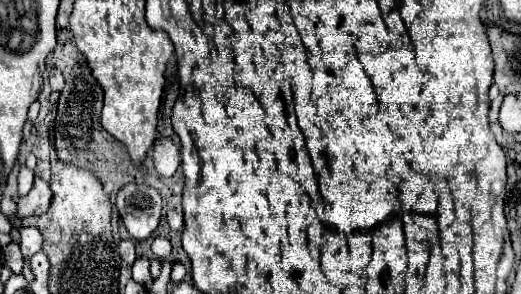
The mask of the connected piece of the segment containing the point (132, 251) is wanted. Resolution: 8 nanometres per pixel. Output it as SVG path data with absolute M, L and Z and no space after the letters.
M122 240L118 244L118 252L120 252L120 256L122 256L124 262L128 262L130 266L134 264L134 260L136 260L136 246L134 246L132 240Z

